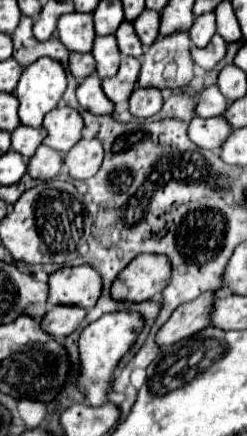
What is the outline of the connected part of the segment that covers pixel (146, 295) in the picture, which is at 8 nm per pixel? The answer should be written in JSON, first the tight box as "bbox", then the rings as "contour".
{"bbox":[111,255,169,303],"contour":[[[137,255],[111,283],[111,297],[123,303],[153,301],[169,283],[169,259]]]}

